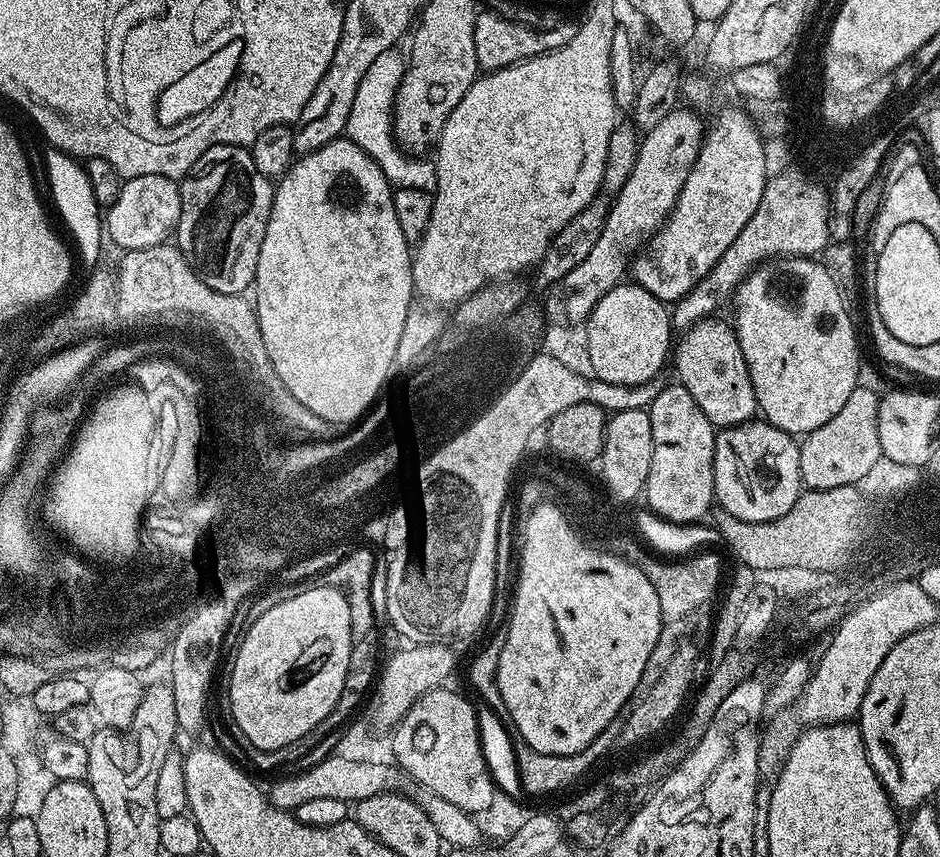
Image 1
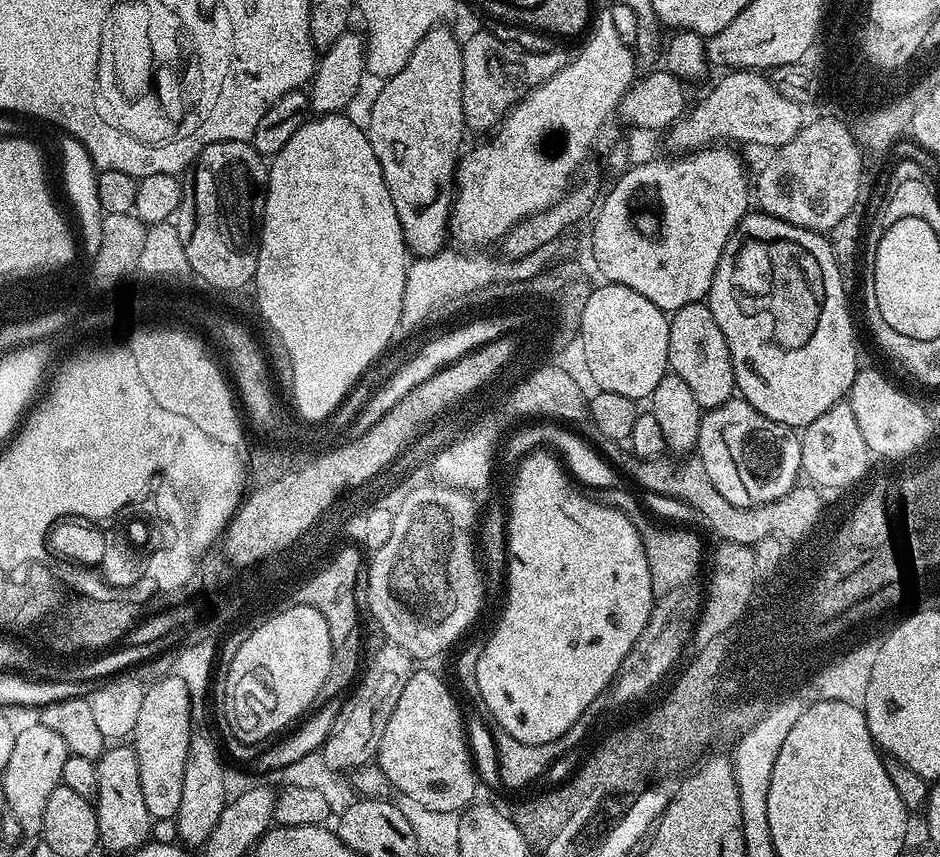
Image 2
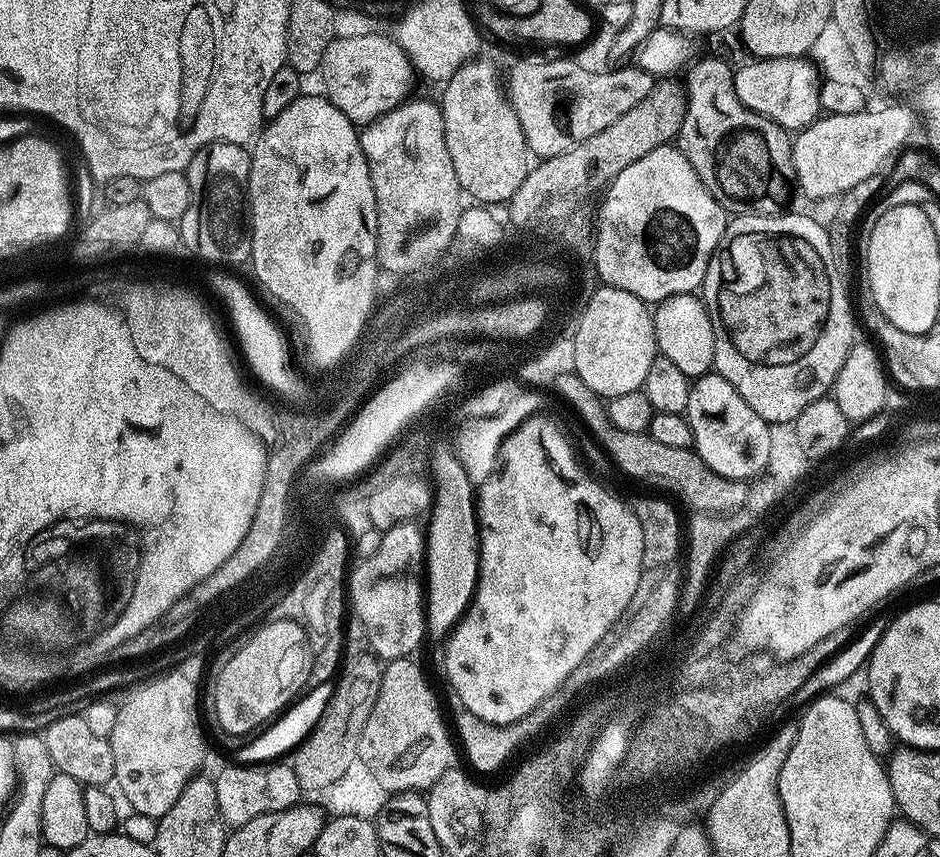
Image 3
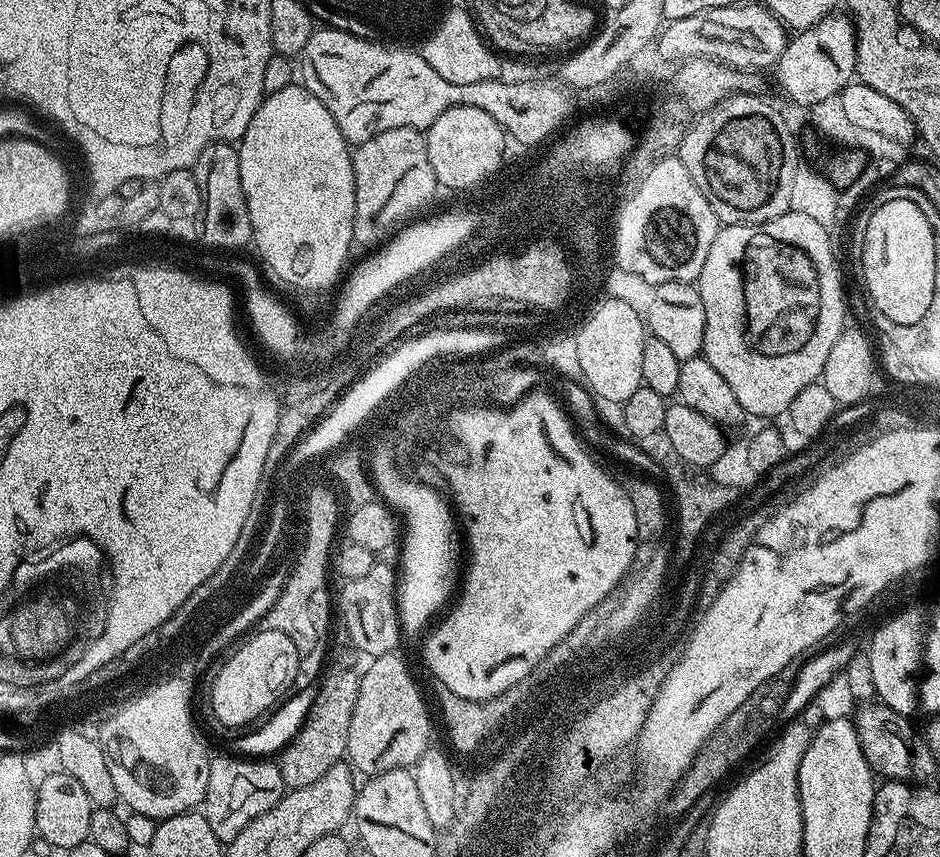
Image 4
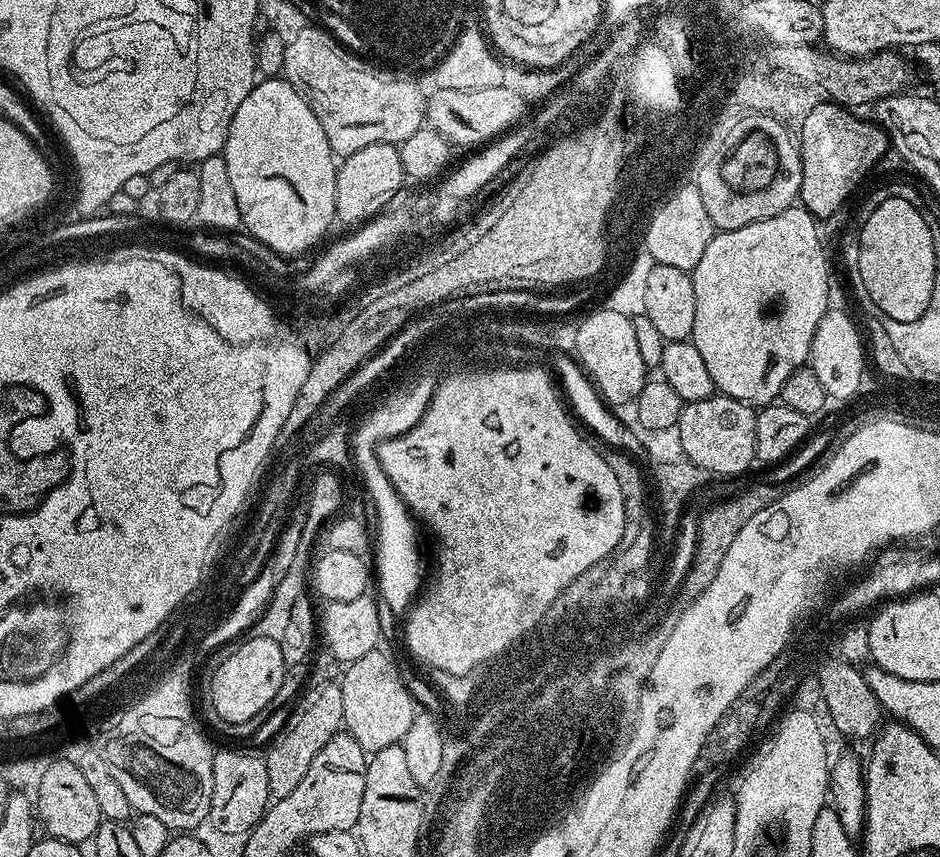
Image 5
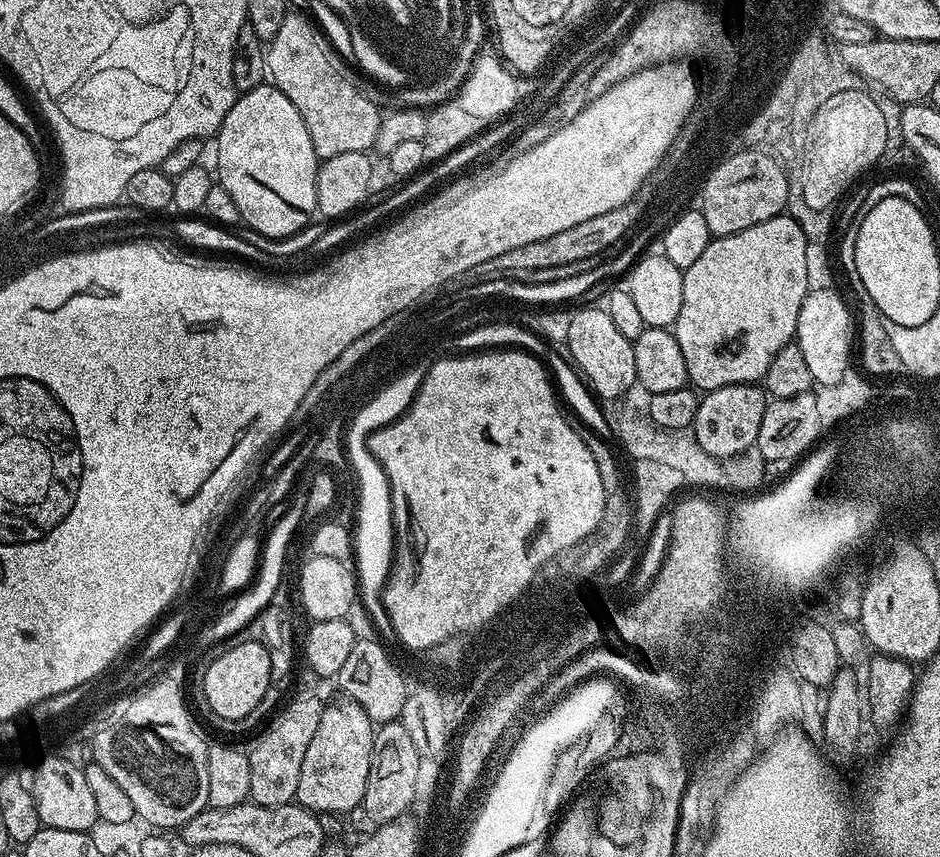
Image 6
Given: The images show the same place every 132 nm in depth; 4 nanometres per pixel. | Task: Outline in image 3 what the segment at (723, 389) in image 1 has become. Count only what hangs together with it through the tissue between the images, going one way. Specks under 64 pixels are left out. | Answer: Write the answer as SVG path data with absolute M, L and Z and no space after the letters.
M683 292L659 301L652 312L652 325L657 353L670 358L670 362L674 362L674 366L678 366L682 374L699 378L713 371L714 326L707 303L699 295Z

